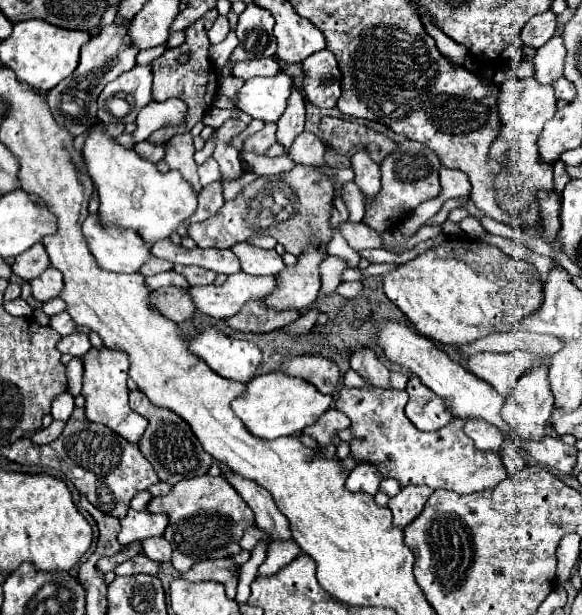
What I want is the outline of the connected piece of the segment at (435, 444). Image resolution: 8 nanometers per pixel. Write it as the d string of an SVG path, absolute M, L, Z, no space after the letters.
M341 387L339 397L335 401L335 407L345 413L351 419L351 457L355 463L373 463L379 467L381 477L393 477L405 485L429 485L431 489L451 489L457 493L475 493L483 489L493 489L497 483L501 483L507 473L505 467L499 459L497 453L491 451L479 451L475 449L473 441L463 433L463 419L453 419L449 425L445 425L441 431L421 431L409 423L405 415L405 403L407 403L407 393L405 391L393 391L393 389L351 389L351 387Z

